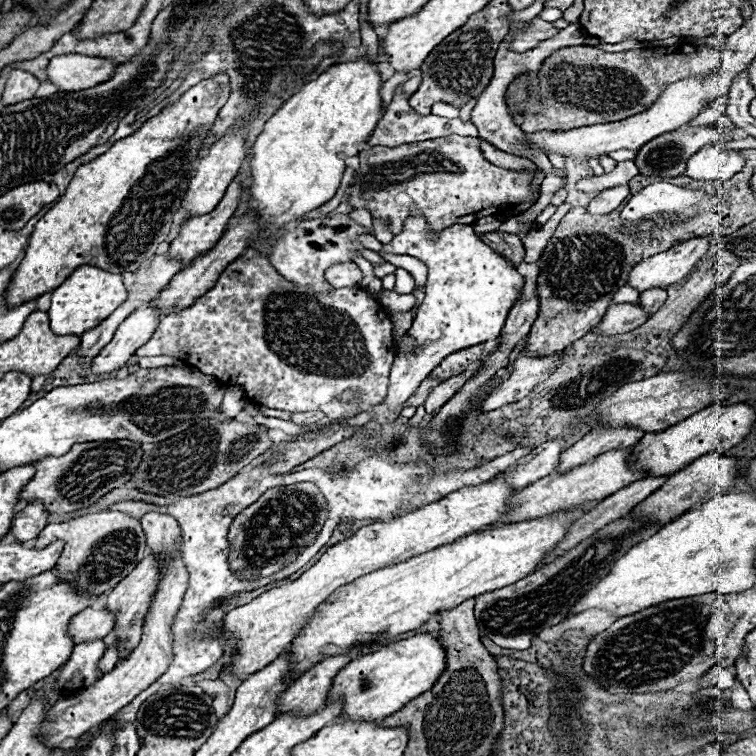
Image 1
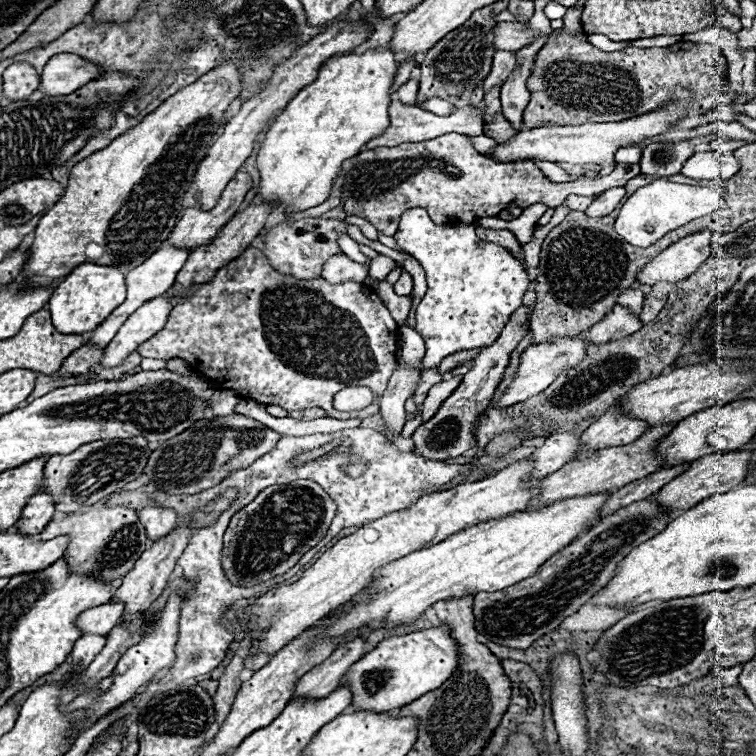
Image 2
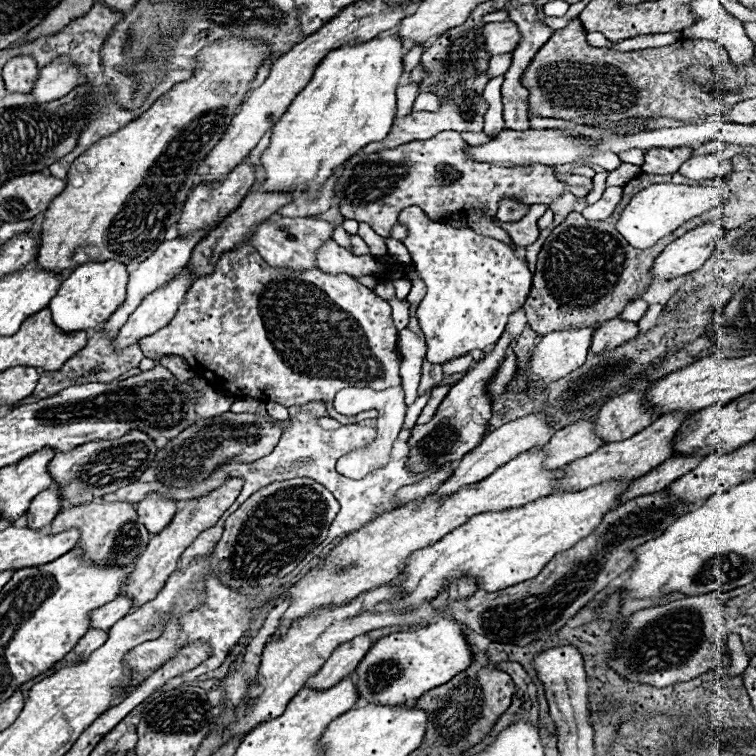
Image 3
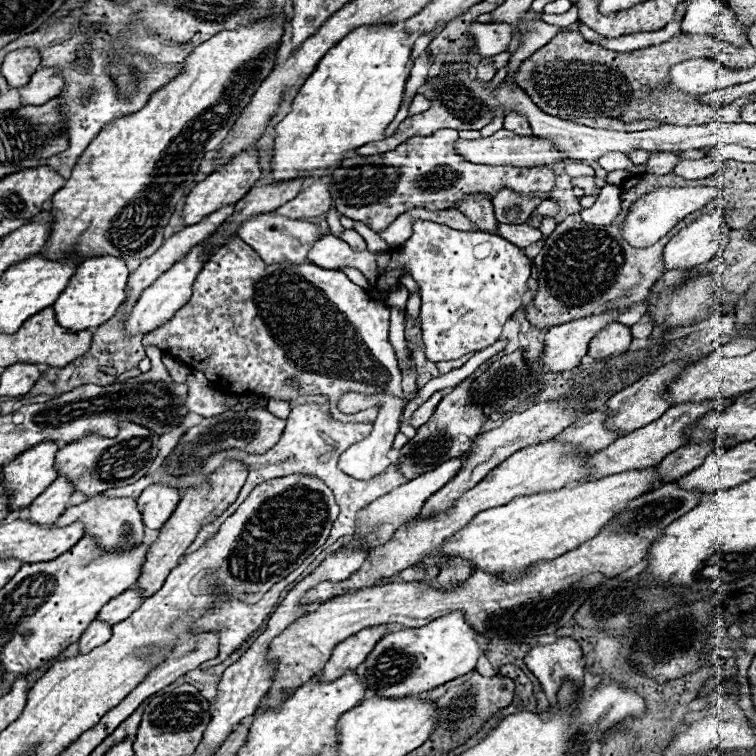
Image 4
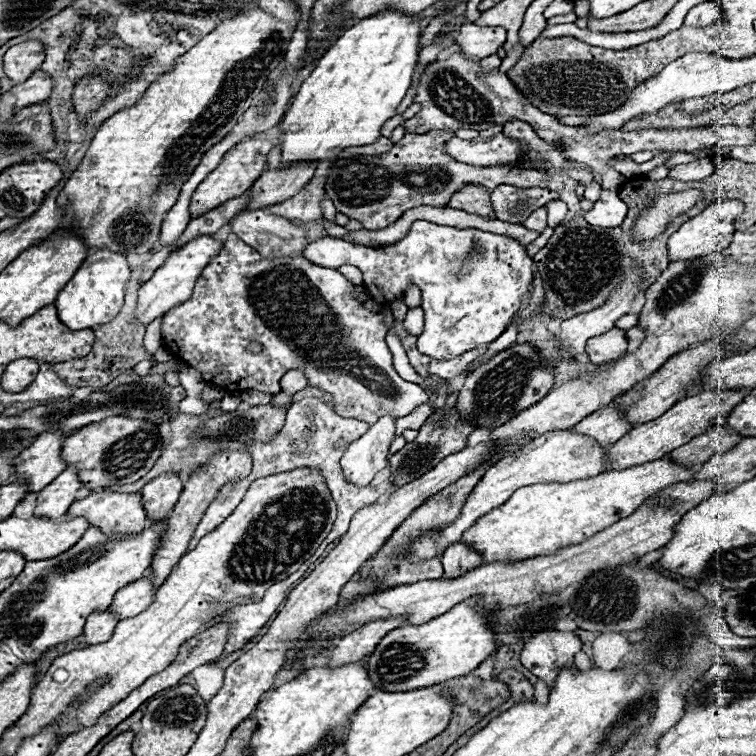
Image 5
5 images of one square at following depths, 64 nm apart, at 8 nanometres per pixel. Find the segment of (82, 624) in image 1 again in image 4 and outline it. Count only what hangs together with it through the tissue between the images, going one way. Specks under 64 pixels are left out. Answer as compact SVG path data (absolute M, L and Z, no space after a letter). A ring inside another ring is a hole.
M134 586L134 588L126 590L126 592L122 592L120 596L116 596L112 602L108 602L100 610L98 618L104 620L104 622L108 622L108 624L116 624L116 622L126 620L128 616L132 616L132 612L136 612L136 608L140 608L140 604L144 600L146 598L142 596L142 590L138 586Z

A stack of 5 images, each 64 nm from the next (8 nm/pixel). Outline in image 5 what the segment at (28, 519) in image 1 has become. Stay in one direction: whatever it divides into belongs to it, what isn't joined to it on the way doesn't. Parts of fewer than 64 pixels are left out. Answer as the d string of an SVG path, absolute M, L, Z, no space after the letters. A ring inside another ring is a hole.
M68 466L56 480L52 480L44 490L38 492L36 516L62 518L70 504L76 500L76 492L82 488L78 472L74 466Z

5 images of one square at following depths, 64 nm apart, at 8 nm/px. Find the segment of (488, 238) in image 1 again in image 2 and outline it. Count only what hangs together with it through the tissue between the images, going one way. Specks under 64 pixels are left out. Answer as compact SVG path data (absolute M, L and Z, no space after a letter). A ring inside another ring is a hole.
M476 226L476 234L482 240L492 240L492 242L508 248L512 254L516 254L520 250L520 244L516 242L516 238L508 230L488 230L488 228L482 228L482 226Z

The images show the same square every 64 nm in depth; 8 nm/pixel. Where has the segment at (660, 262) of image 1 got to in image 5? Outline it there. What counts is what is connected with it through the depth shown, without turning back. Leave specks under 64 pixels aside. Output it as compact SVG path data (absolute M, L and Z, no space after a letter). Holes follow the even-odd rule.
M720 200L720 202L712 202L704 212L690 218L688 222L684 222L678 228L678 232L674 232L668 240L670 262L694 260L694 258L702 258L706 254L728 248L728 244L732 242L732 232L736 230L734 220L736 220L736 216L740 216L740 212L744 212L744 204L740 200Z

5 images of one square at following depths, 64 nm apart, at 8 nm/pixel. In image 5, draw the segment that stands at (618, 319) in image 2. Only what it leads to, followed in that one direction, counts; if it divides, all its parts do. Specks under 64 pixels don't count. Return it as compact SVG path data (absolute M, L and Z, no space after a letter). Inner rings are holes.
M612 328L610 332L594 336L586 342L586 354L590 356L592 364L604 364L616 360L626 352L626 348L628 348L626 334L618 328Z

